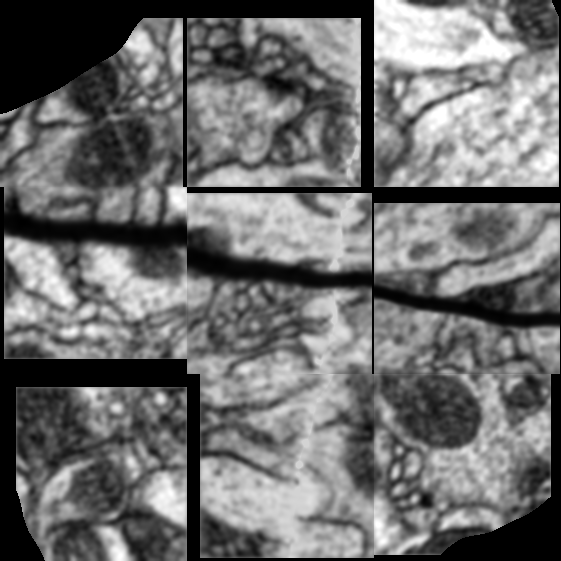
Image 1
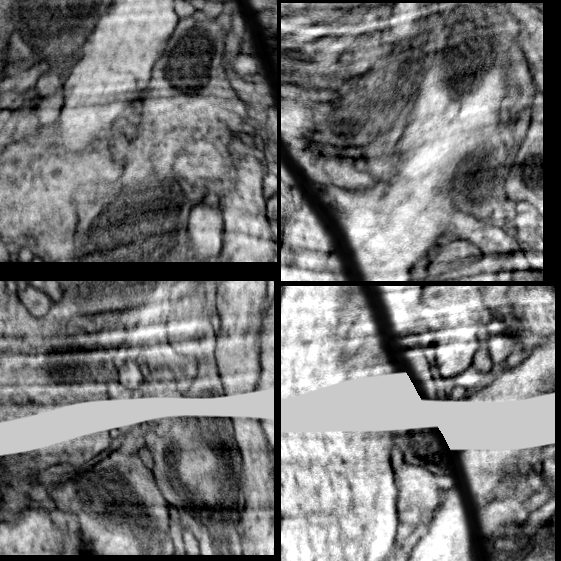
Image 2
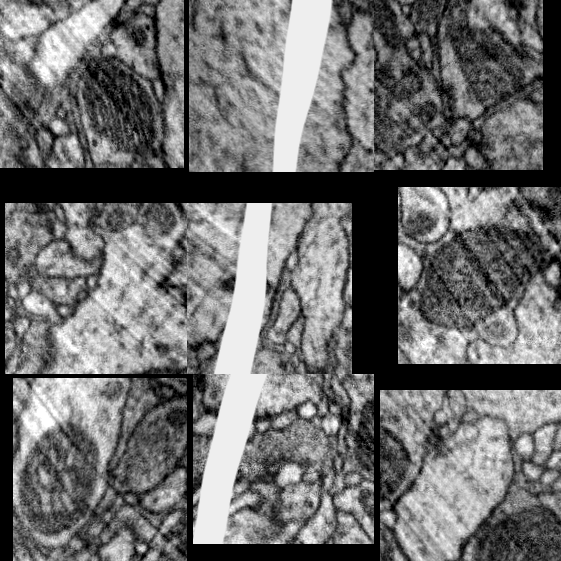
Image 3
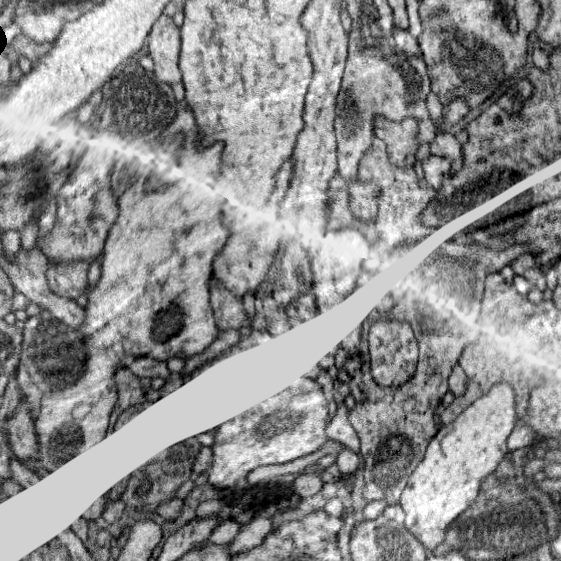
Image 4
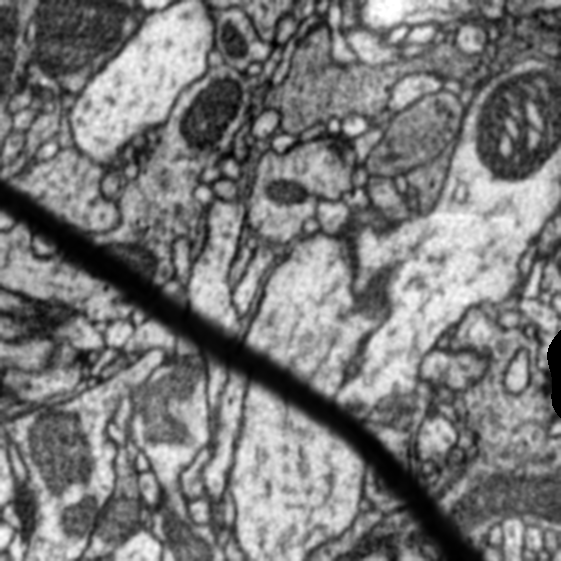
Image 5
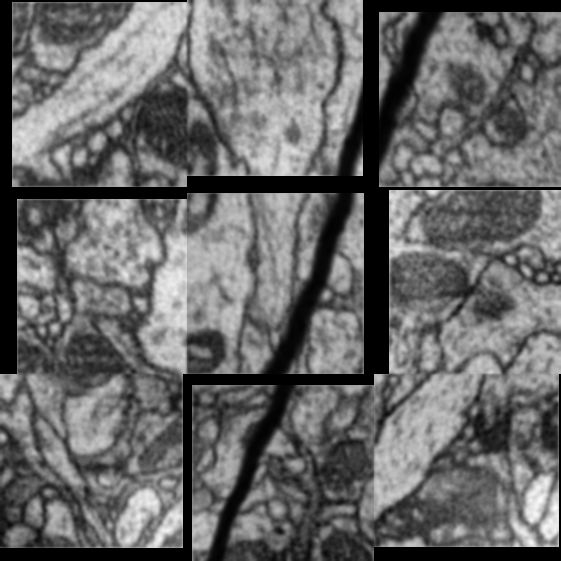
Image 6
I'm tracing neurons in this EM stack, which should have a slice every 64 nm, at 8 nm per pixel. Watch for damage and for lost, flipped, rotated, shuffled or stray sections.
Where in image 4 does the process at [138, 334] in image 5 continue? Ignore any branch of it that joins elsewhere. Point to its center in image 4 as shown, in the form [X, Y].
[403, 139]

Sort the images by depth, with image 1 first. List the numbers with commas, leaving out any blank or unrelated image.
1, 6, 4, 2, 3, 5

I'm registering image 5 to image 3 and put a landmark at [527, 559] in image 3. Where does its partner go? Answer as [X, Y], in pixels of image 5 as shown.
[75, 15]

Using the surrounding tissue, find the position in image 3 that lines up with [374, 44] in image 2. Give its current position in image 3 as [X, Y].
[160, 500]

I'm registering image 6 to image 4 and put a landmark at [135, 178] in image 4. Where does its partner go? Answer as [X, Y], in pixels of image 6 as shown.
[172, 221]

